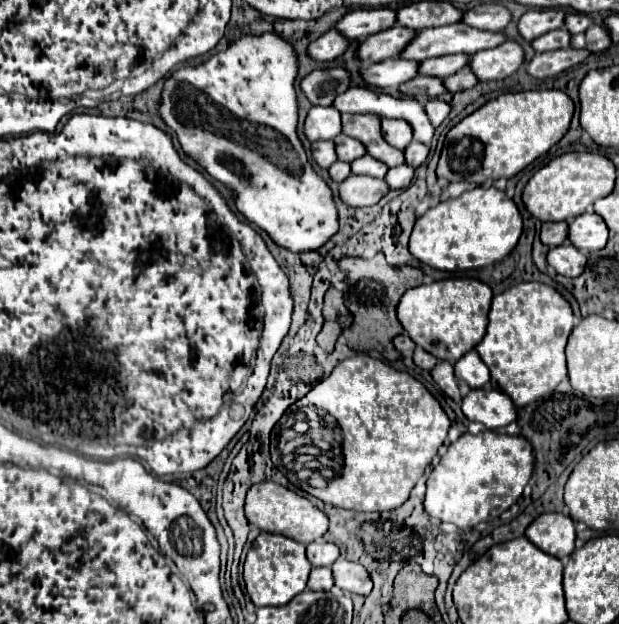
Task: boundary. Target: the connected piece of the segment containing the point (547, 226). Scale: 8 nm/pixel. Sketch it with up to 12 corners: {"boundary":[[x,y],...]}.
{"boundary":[[544,222],[540,240],[554,248],[568,238],[566,222]]}

